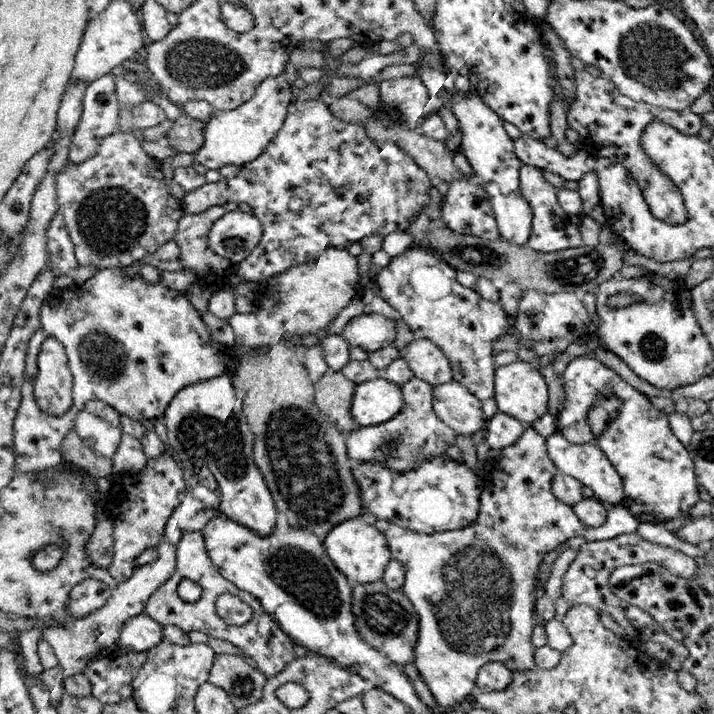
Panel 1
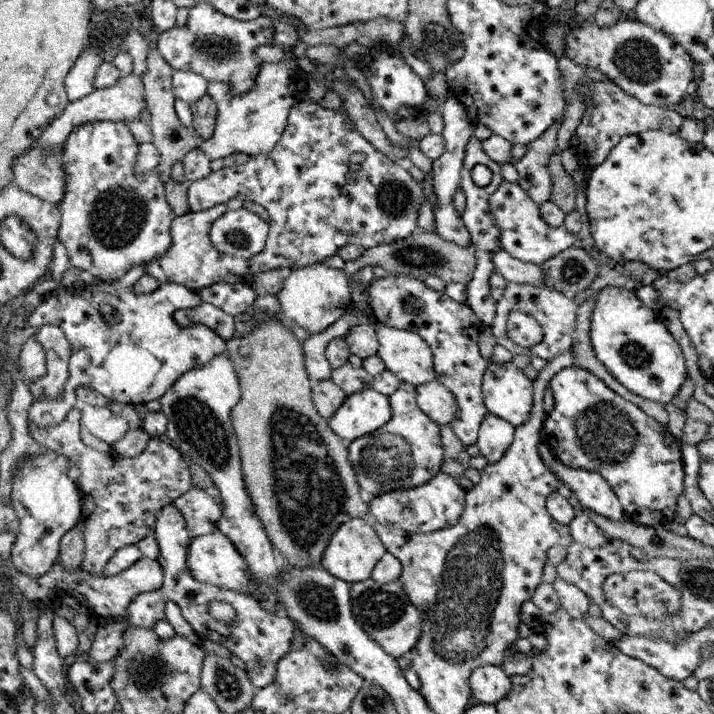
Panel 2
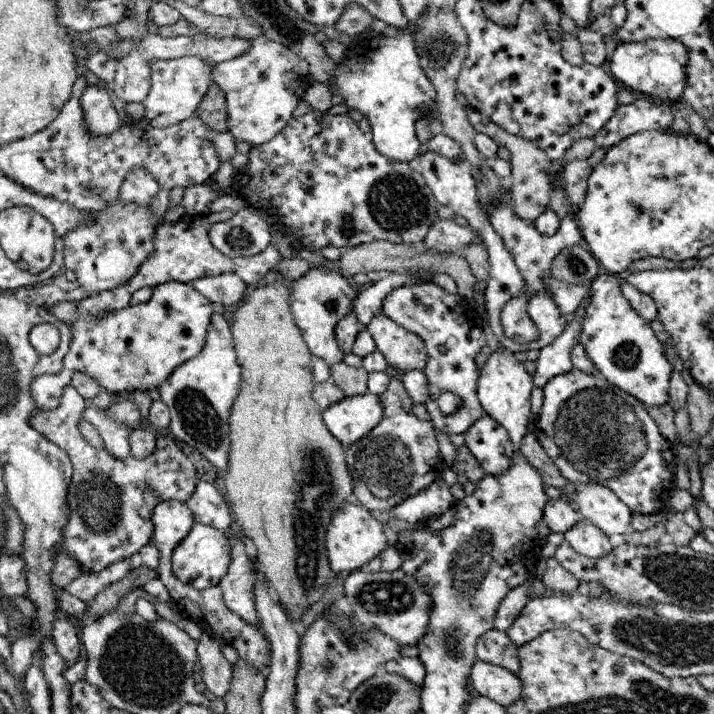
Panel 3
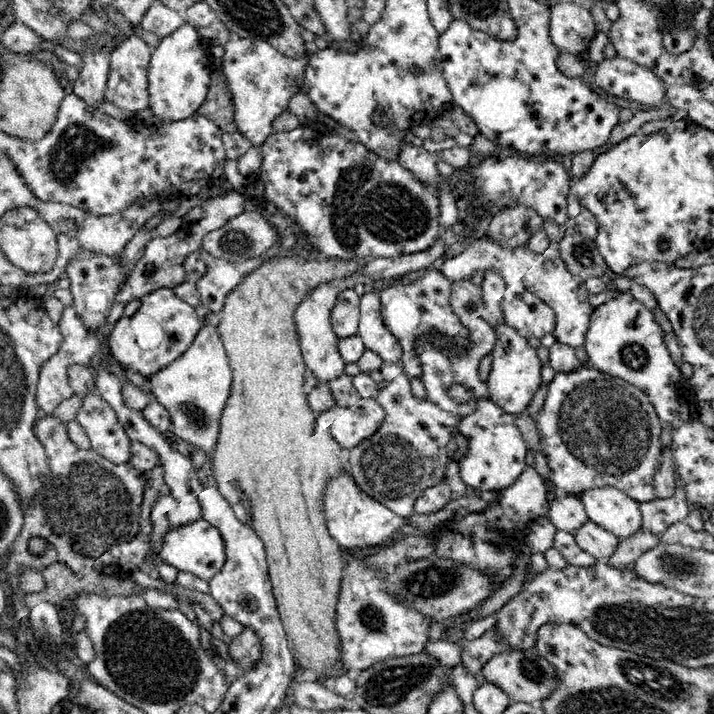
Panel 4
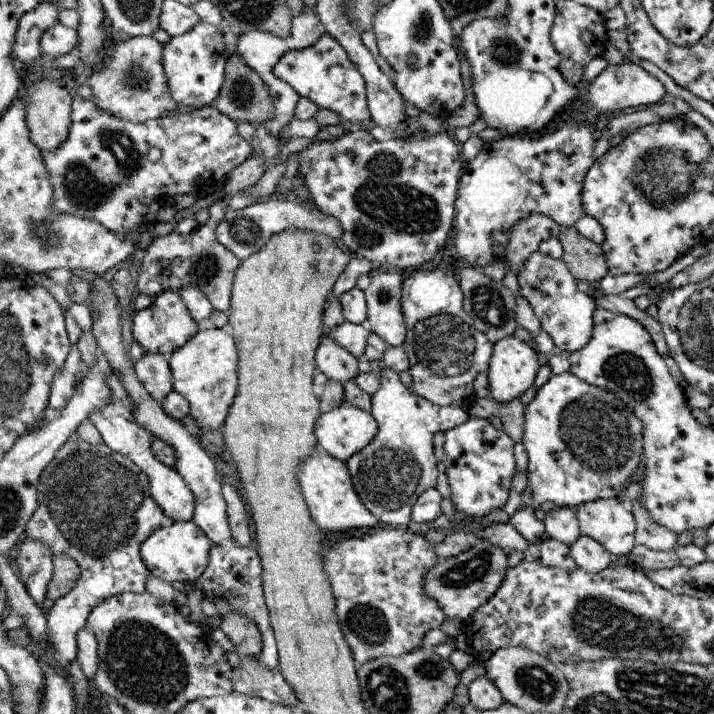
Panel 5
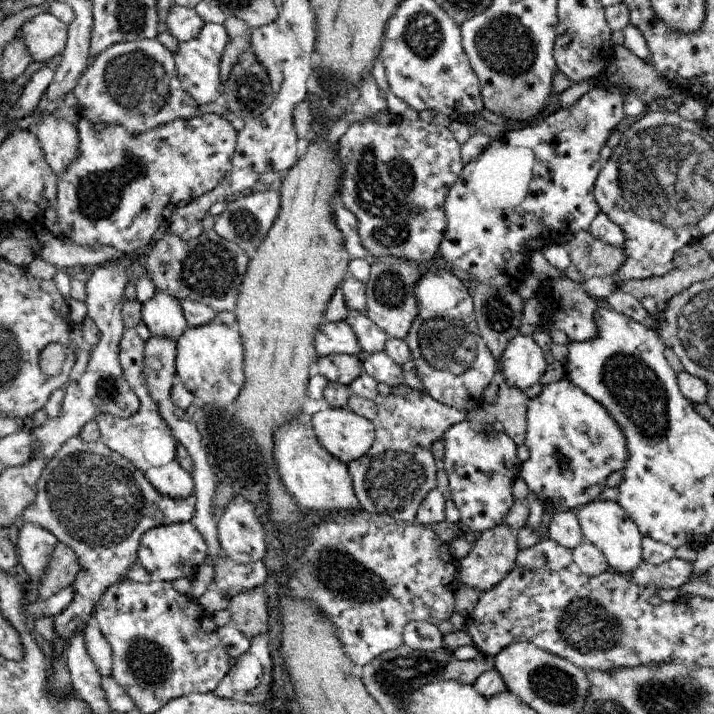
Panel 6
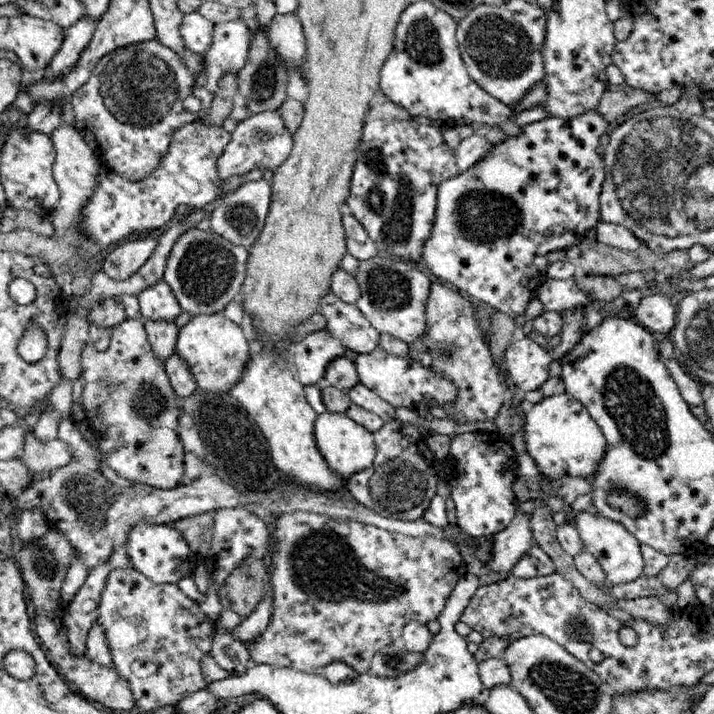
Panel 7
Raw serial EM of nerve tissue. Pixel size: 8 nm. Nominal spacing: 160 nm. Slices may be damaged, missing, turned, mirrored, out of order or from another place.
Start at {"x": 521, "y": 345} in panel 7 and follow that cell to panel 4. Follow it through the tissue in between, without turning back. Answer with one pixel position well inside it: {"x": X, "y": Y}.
{"x": 516, "y": 375}

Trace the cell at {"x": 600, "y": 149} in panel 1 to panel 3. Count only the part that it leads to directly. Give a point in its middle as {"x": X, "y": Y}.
{"x": 642, "y": 116}

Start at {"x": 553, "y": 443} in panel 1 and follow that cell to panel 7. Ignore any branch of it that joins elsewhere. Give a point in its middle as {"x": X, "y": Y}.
{"x": 616, "y": 548}

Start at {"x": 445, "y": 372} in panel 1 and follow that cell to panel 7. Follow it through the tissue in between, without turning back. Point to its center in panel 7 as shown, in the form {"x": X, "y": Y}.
{"x": 393, "y": 300}

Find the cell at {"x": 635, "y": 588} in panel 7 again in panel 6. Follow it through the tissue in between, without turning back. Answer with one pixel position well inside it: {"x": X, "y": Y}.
{"x": 676, "y": 573}

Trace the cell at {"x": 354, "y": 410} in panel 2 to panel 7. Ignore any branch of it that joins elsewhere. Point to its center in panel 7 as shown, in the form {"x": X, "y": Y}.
{"x": 349, "y": 448}

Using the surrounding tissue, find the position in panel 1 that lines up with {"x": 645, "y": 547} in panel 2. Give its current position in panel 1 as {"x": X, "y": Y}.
{"x": 649, "y": 539}

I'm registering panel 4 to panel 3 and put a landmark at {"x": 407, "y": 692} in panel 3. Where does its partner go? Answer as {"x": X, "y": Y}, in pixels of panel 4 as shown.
{"x": 415, "y": 686}

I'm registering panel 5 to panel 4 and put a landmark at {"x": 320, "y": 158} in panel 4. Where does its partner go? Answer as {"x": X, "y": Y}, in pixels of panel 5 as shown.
{"x": 328, "y": 152}

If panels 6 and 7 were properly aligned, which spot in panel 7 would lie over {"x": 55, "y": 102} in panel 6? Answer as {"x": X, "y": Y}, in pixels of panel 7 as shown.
{"x": 57, "y": 108}

